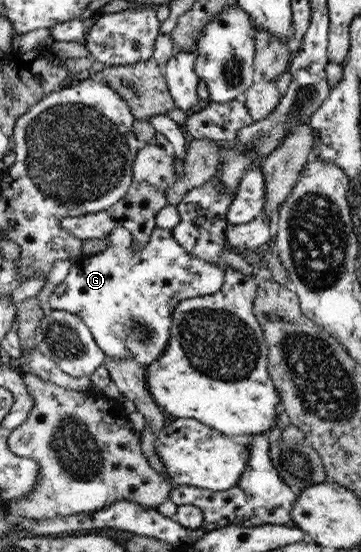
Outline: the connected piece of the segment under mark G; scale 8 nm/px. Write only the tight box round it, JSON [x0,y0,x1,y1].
[50,227,225,368]

